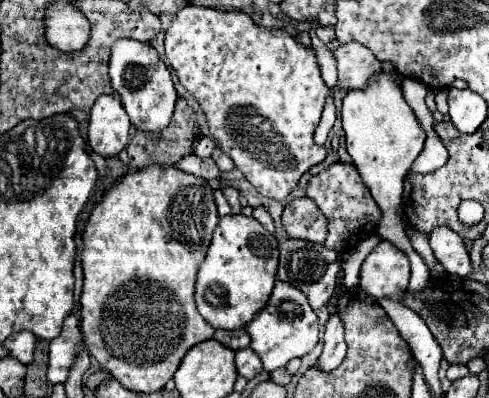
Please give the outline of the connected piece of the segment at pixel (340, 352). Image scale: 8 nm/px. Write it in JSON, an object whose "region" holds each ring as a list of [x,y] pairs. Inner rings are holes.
{"region":[[[332,314],[326,322],[326,332],[324,332],[324,350],[318,358],[318,368],[330,372],[338,368],[338,364],[346,356],[346,342],[344,342],[344,328],[342,328],[342,318],[338,314]]]}

